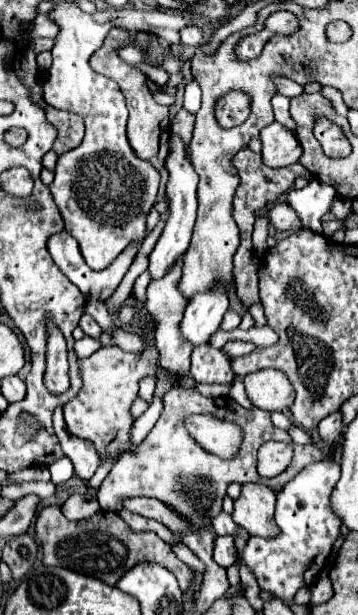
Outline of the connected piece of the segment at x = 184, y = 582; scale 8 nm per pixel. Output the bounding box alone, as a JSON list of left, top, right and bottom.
[35,505,193,591]

